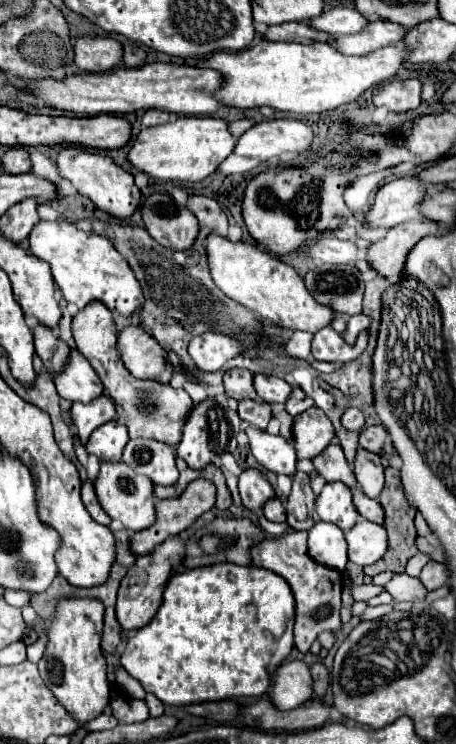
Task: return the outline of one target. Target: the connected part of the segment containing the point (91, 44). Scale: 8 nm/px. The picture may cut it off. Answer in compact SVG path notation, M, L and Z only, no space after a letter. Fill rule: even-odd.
M77 38L75 40L75 58L73 62L83 72L107 72L113 70L121 58L123 48L115 38Z

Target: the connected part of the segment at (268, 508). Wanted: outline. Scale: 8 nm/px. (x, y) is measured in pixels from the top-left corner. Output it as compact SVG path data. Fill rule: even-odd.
M271 498L265 506L263 506L265 518L271 522L285 522L285 508L281 504L279 498Z

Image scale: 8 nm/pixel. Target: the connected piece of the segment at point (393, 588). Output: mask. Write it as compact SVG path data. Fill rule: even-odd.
M393 574L393 578L383 586L385 592L393 596L393 600L409 600L409 602L423 602L427 596L425 588L421 588L417 578L411 578L407 574Z

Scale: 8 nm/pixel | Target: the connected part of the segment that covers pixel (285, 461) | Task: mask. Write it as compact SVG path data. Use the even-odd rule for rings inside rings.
M247 426L247 436L251 444L251 454L269 472L293 476L295 474L295 448L281 436L271 436L259 428Z

